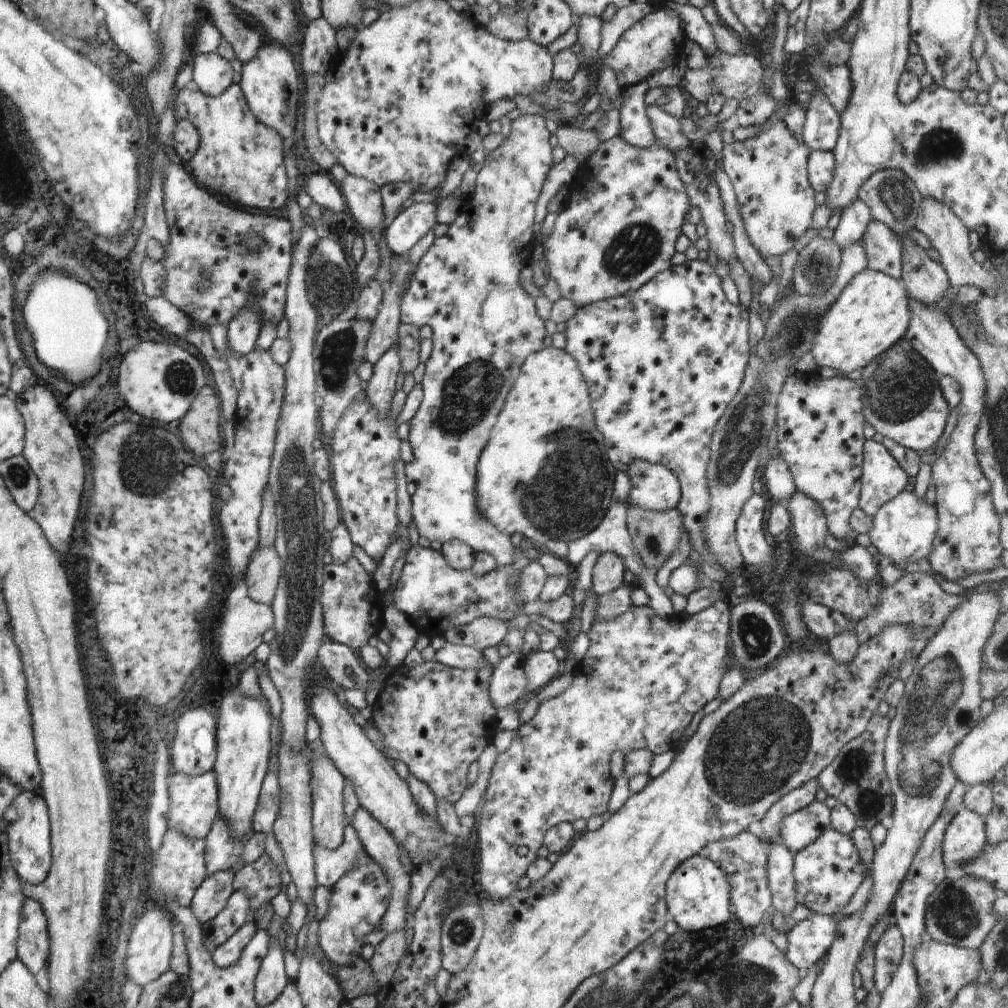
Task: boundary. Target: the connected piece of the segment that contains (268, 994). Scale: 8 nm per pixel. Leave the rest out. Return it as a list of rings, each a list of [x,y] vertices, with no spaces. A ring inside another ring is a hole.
[[[268,937],[267,955],[261,960],[261,965],[255,976],[255,1001],[258,1006],[265,1007],[278,998],[289,978],[284,973],[284,950],[280,943]]]

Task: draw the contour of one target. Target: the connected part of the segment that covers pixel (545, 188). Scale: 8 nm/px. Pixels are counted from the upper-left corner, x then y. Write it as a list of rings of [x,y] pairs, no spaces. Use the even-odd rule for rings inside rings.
[[[566,155],[565,158],[548,171],[546,180],[542,185],[539,197],[535,204],[535,221],[533,224],[534,234],[536,237],[540,236],[540,229],[544,217],[547,215],[546,206],[550,204],[550,200],[556,196],[556,193],[562,189],[563,186],[568,186],[574,175],[576,174],[579,164],[572,155]]]

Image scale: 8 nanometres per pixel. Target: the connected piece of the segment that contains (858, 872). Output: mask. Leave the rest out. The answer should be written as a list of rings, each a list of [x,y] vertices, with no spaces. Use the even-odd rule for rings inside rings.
[[[830,827],[794,855],[797,904],[806,904],[814,914],[838,914],[848,904],[867,874],[851,835],[843,835]]]

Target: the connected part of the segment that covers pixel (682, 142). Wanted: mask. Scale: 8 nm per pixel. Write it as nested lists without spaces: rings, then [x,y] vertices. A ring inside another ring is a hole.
[[[648,105],[646,114],[650,121],[654,136],[673,154],[683,146],[688,146],[689,140],[684,136],[678,117],[664,112],[658,105]]]

